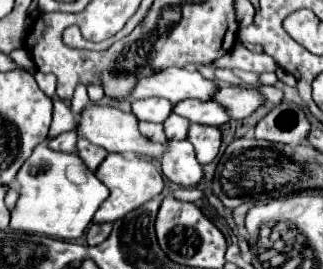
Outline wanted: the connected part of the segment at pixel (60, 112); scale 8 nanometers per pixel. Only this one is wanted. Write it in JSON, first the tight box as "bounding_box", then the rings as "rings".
{"bounding_box":[49,109,75,139],"rings":[[[53,109],[53,123],[49,129],[49,139],[63,133],[63,131],[73,131],[75,129],[75,115],[71,109]]]}

